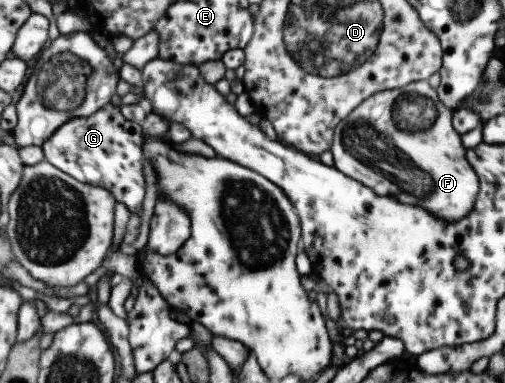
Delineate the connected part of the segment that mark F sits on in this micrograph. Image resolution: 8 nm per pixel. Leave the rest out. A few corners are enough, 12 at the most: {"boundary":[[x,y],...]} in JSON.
{"boundary":[[427,80],[336,125],[332,167],[445,224],[479,190]]}

